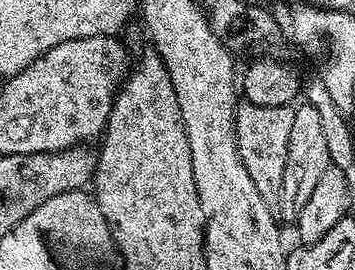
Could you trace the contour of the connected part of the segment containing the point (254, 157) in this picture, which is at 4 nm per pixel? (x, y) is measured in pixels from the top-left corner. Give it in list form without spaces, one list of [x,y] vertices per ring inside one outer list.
[[[245,102],[239,103],[236,118],[236,142],[240,158],[252,174],[252,182],[267,198],[277,197],[282,191],[284,168],[288,158],[288,137],[292,135],[292,118],[294,108],[284,106],[256,106]]]

